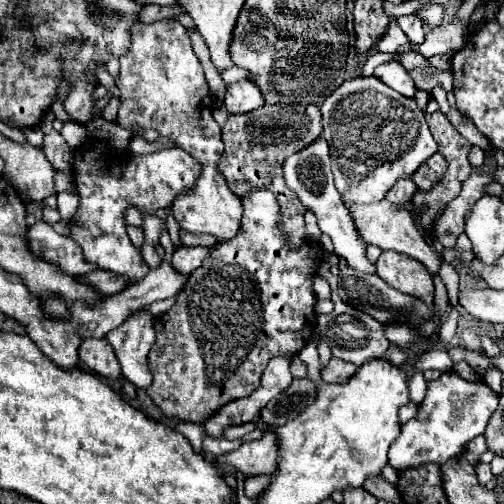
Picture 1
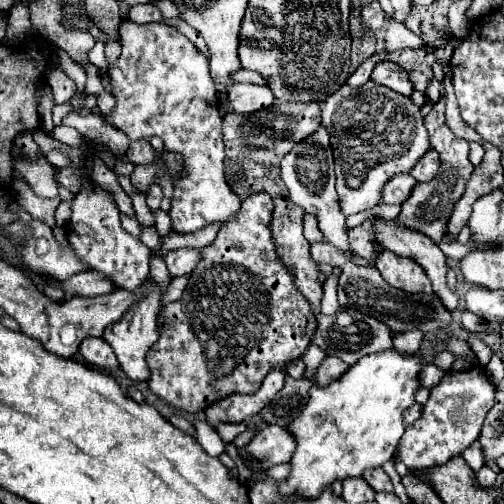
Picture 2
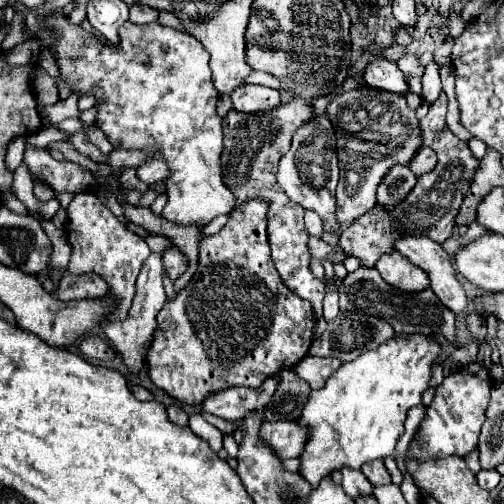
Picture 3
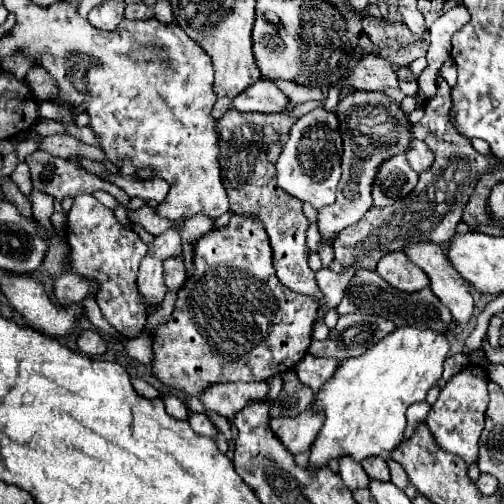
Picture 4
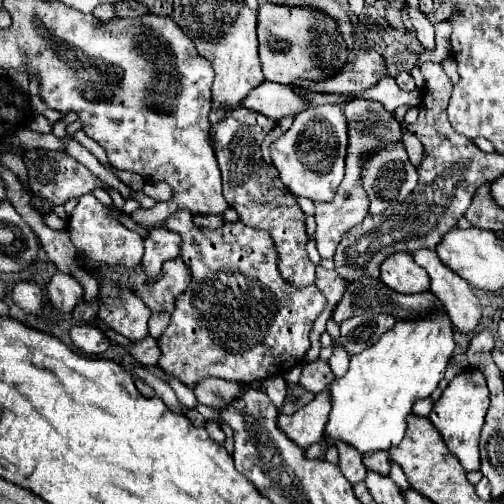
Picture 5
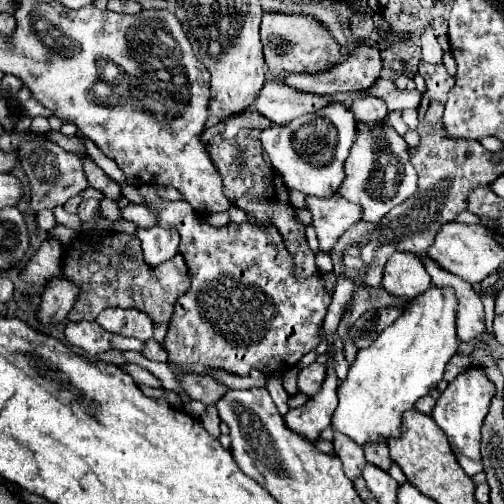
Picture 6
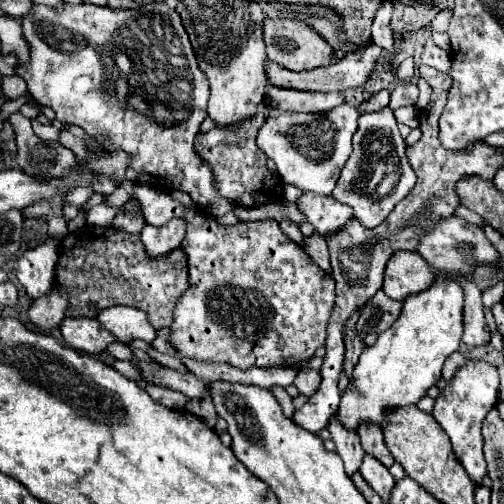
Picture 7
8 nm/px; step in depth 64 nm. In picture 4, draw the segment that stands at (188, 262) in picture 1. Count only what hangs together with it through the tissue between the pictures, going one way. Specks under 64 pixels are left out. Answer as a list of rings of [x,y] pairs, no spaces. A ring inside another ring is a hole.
[[[176,256],[166,260],[164,264],[164,284],[168,292],[178,292],[186,282],[186,266],[184,266],[184,258]]]

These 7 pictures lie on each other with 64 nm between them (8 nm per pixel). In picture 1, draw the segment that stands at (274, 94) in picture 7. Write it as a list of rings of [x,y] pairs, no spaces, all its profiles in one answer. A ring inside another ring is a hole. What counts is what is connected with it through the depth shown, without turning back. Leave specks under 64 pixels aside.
[[[250,80],[230,84],[226,90],[224,106],[230,114],[246,114],[264,104],[266,104],[266,100],[264,100],[260,88],[256,88],[256,84],[252,84]]]

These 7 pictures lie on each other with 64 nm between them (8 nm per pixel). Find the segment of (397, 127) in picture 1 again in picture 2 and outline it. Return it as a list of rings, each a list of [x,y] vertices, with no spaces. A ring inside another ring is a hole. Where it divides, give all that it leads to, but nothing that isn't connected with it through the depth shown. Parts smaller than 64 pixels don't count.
[[[366,82],[362,88],[352,90],[346,84],[326,98],[322,106],[322,122],[330,130],[330,146],[334,148],[336,162],[336,192],[340,196],[340,208],[344,216],[358,214],[362,210],[370,210],[380,202],[380,188],[394,174],[410,172],[422,154],[430,150],[428,132],[424,128],[424,120],[420,116],[420,108],[412,104],[408,96],[402,96],[390,88],[378,86],[374,82]]]

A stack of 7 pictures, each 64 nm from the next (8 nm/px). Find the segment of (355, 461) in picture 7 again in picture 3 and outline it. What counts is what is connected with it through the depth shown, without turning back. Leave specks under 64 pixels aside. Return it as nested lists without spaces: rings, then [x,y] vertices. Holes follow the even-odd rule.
[[[344,468],[342,470],[342,486],[348,496],[358,496],[358,494],[372,494],[372,484],[368,484],[368,478],[362,474],[362,470],[352,470]]]

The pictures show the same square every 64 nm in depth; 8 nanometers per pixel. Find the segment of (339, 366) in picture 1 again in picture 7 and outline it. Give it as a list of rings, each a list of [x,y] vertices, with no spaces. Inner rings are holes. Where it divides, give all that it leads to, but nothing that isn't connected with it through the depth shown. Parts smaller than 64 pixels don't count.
[[[300,368],[298,376],[294,380],[294,386],[300,390],[300,394],[304,396],[312,396],[316,392],[316,388],[320,386],[320,372],[310,370],[310,368]]]

